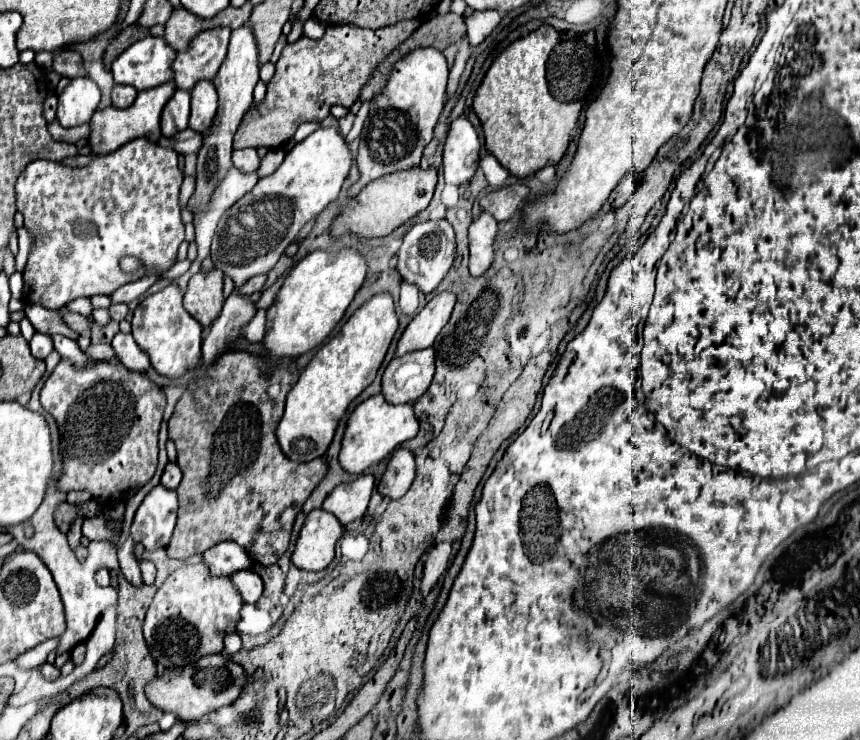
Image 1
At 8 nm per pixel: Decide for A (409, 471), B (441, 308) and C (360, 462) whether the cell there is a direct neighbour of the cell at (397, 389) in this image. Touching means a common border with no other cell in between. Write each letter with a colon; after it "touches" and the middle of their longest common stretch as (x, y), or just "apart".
A: apart
B: touches (413, 351)
C: touches (394, 403)

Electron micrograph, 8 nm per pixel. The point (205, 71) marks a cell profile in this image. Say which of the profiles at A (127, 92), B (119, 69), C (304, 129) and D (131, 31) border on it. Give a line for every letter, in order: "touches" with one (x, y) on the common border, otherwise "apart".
A: apart
B: touches (172, 65)
C: apart
D: apart

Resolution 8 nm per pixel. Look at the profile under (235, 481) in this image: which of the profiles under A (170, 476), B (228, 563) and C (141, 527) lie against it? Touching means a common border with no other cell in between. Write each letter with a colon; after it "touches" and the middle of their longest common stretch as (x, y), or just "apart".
A: touches (181, 473)
B: touches (238, 546)
C: touches (176, 520)

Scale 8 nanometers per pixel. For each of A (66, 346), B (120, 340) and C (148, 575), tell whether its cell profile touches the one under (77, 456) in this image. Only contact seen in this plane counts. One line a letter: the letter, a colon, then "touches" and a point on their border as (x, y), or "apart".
A: touches (77, 366)
B: touches (127, 367)
C: apart

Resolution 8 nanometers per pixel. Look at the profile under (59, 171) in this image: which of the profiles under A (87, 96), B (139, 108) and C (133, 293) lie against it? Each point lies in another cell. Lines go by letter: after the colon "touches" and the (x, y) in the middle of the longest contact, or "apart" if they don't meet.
A: apart
B: touches (126, 143)
C: touches (137, 280)

